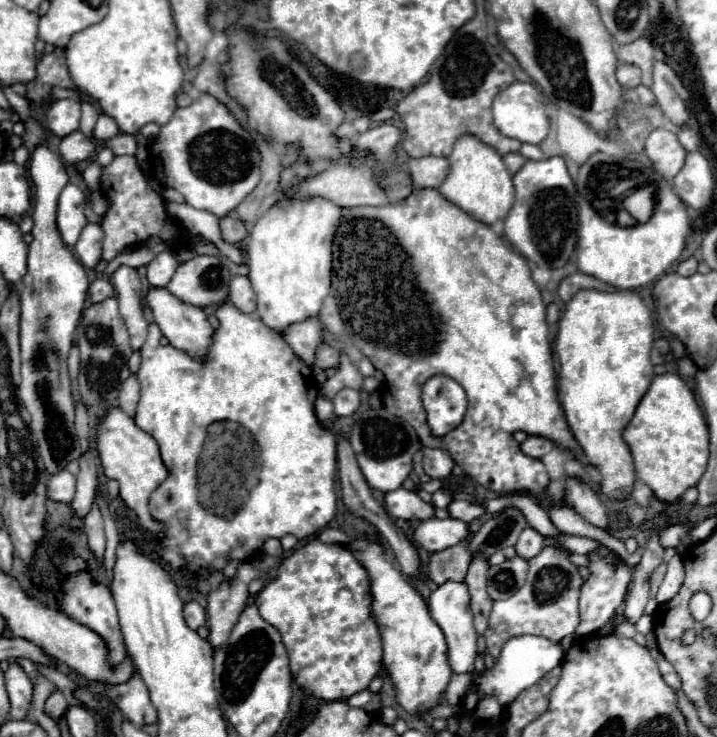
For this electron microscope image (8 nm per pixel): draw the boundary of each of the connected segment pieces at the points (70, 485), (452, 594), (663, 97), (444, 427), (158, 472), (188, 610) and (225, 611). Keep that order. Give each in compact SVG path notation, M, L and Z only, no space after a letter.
M58 471L52 473L48 479L48 495L54 501L62 501L62 503L70 503L74 499L76 493L76 477L70 471Z
M446 581L438 585L436 591L428 597L428 609L432 619L440 625L446 635L448 643L448 661L454 673L472 673L474 671L474 657L476 657L476 631L472 623L472 609L470 609L470 595L468 585L464 581Z
M666 63L654 65L652 91L654 91L656 101L658 101L660 109L664 111L664 115L674 125L684 125L688 119L688 109L686 109L688 91Z
M436 375L422 385L422 405L432 435L444 437L462 423L468 399L460 383L446 375Z
M112 409L106 413L104 421L100 421L98 425L98 453L100 453L106 477L118 479L120 497L124 499L124 503L136 513L140 525L148 529L158 541L162 541L166 535L166 527L162 521L152 517L148 507L148 499L152 491L168 477L168 469L164 467L164 461L160 457L158 443L146 431L140 431L134 419L124 415L124 411Z
M186 601L186 605L184 605L184 619L186 619L188 627L198 629L200 625L206 623L206 611L200 607L198 601Z
M244 561L240 563L236 577L224 579L218 589L208 595L208 641L214 649L224 647L224 643L228 641L232 627L238 623L238 617L250 601L248 585L254 577L258 577L258 573L260 571L254 569L252 563Z

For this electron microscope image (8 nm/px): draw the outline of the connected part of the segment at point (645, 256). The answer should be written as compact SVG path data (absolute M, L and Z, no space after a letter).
M660 177L656 179L656 185L658 185L656 191L658 199L654 215L646 223L638 223L634 227L620 227L610 223L596 225L598 211L592 207L592 203L588 203L588 199L584 199L584 195L580 197L578 201L580 241L576 245L578 271L592 275L618 289L638 289L664 275L666 269L670 269L670 265L680 259L686 247L686 237L692 227L690 217L680 197L672 191L670 181Z

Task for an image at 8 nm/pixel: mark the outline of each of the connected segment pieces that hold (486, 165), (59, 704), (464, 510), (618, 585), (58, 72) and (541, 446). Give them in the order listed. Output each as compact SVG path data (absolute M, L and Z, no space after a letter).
M460 135L460 139L454 143L448 161L450 161L450 175L444 179L438 191L448 201L456 203L460 209L464 209L482 223L490 225L498 219L504 219L504 215L510 211L514 203L514 185L512 185L512 173L504 167L502 155L494 147L480 143L476 135Z
M54 689L52 695L46 699L46 707L44 707L44 711L46 711L50 717L58 719L66 709L68 709L68 701L64 699L64 695L62 695L58 689Z
M452 501L448 505L448 515L452 519L460 519L460 521L466 521L466 523L470 523L476 517L480 517L482 513L484 513L484 507L474 505L470 501Z
M598 543L598 547L588 553L588 569L590 569L590 577L584 581L582 585L582 593L580 593L580 625L576 627L576 631L588 631L594 633L600 627L604 627L610 617L614 615L614 611L622 605L626 591L628 591L628 583L632 579L632 569L630 565L618 557L614 551L610 551L606 545Z
M54 49L54 53L42 57L42 61L38 63L38 77L40 77L42 85L46 85L46 87L52 87L52 85L66 87L66 89L74 87L68 67L66 67L64 49Z
M528 437L520 445L522 453L526 453L528 457L534 457L534 459L542 459L552 447L554 447L554 443L548 441L548 439L544 439L544 437Z

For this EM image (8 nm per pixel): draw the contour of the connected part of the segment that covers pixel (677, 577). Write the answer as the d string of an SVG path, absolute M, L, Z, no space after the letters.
M676 555L668 561L668 569L666 569L664 581L656 593L656 601L660 601L660 603L670 601L678 593L682 581L684 581L684 565L682 565L682 557Z

